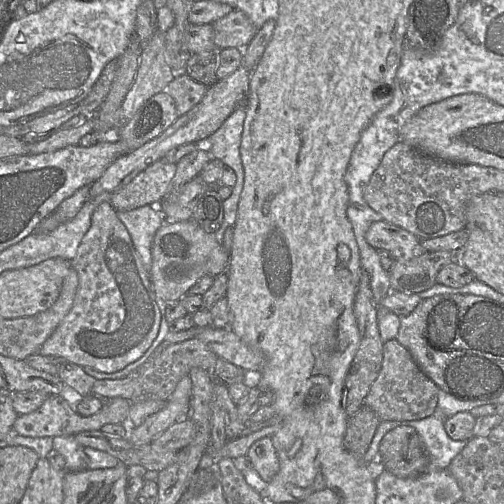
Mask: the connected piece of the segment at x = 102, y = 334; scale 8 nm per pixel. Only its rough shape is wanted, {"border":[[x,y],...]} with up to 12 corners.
{"border":[[108,202],[70,263],[73,306],[38,354],[120,371],[161,313]]}

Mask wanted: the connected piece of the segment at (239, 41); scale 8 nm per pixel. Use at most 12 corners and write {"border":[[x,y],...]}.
{"border":[[233,10],[212,23],[218,50],[245,48],[256,33],[250,18]]}

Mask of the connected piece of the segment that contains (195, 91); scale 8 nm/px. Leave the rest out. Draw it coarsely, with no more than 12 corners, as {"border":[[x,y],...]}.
{"border":[[184,74],[169,82],[178,116],[203,99],[206,85]]}

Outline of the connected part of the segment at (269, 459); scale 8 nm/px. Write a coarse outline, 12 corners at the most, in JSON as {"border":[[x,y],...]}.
{"border":[[270,436],[255,441],[247,458],[266,483],[279,471]]}

